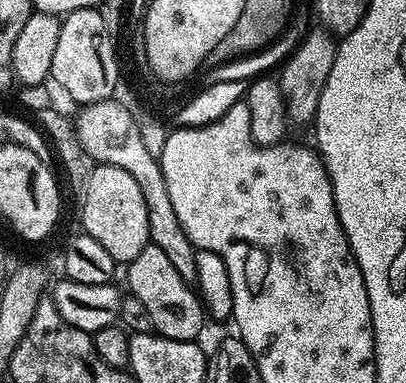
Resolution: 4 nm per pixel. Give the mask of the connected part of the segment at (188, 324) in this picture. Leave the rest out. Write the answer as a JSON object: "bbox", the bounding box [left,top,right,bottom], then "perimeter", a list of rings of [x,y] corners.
{"bbox":[127,246,207,342],"perimeter":[[[145,246],[143,252],[135,256],[135,260],[127,263],[127,270],[128,293],[134,294],[143,303],[143,308],[147,308],[147,316],[151,316],[151,324],[156,333],[162,334],[164,338],[184,342],[200,339],[201,329],[207,323],[205,307],[196,289],[185,282],[183,276],[179,276],[175,264],[171,264],[171,259],[158,246]]]}

